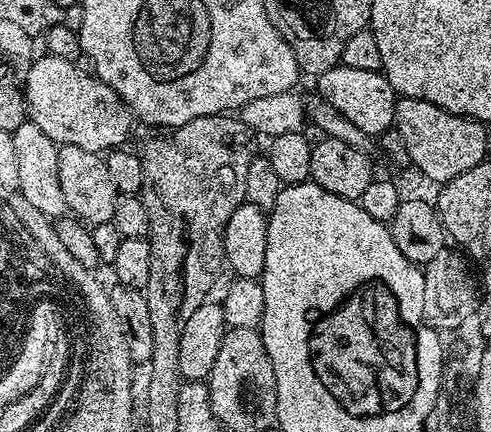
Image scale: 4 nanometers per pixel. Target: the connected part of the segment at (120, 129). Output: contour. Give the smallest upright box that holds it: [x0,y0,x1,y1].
[21,53,133,155]

